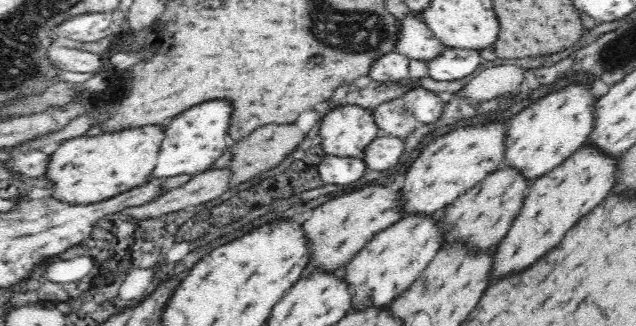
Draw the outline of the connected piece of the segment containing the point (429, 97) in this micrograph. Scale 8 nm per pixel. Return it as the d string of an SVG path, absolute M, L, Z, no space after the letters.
M430 86L409 89L401 97L405 107L421 124L431 125L443 115L444 96L435 93Z

